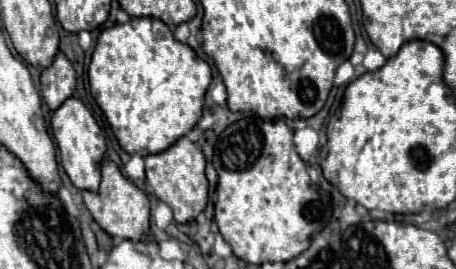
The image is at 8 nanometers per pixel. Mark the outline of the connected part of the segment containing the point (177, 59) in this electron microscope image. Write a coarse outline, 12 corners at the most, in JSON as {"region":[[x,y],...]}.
{"region":[[160,19],[100,33],[88,77],[120,147],[200,121],[212,69]]}

